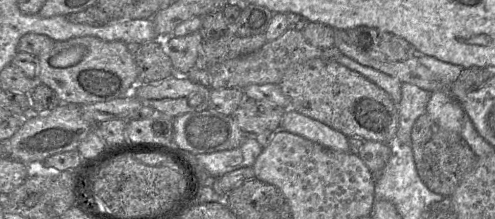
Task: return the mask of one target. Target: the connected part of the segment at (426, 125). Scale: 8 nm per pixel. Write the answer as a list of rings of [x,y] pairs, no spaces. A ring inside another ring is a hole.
[[[427,114],[421,115],[412,127],[411,149],[422,182],[429,190],[444,197],[451,197],[461,181],[474,168],[478,159],[459,133],[444,130]]]

